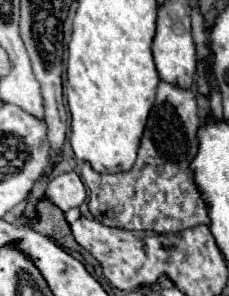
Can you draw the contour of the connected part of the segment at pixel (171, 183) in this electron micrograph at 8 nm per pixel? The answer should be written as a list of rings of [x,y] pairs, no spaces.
[[[160,83],[154,107],[150,111],[140,149],[138,149],[138,159],[132,165],[130,171],[120,171],[120,173],[96,173],[88,163],[82,165],[82,181],[88,187],[90,195],[90,213],[104,225],[108,227],[122,227],[130,231],[142,231],[150,229],[154,233],[178,233],[196,225],[210,225],[208,217],[208,203],[202,199],[202,193],[198,191],[194,183],[194,173],[190,169],[192,159],[198,153],[198,129],[200,129],[200,117],[198,117],[198,107],[196,107],[196,97],[192,91]]]

